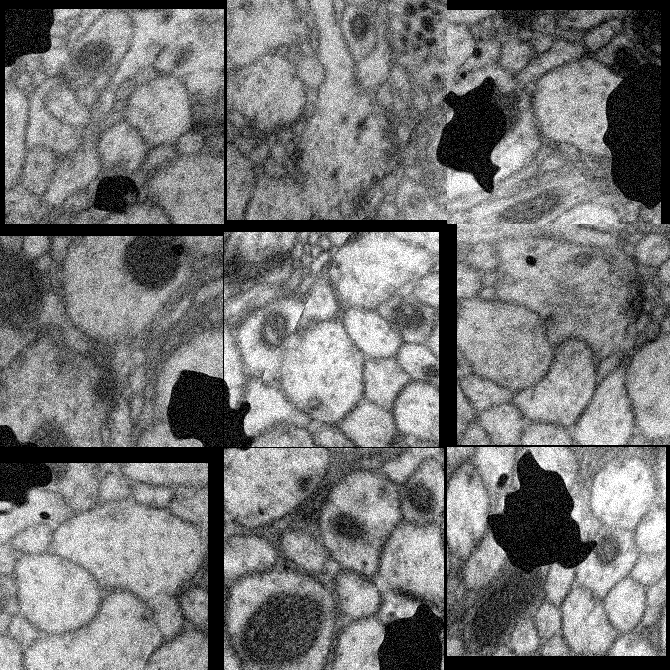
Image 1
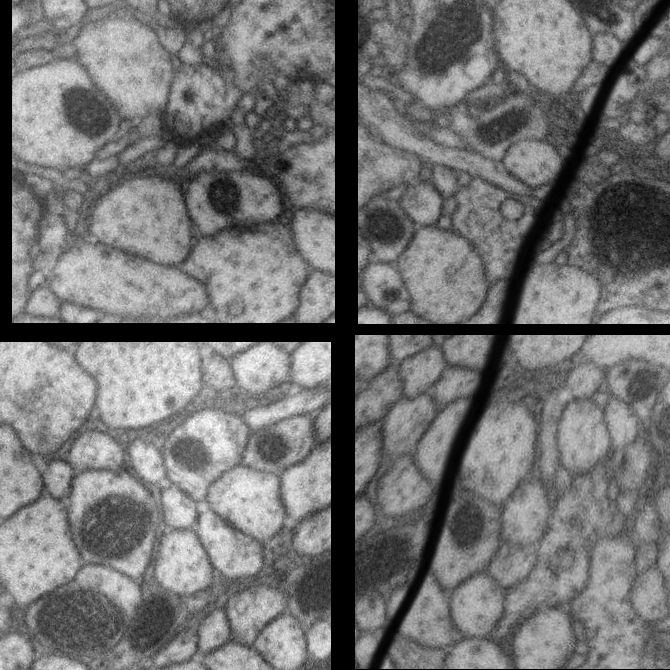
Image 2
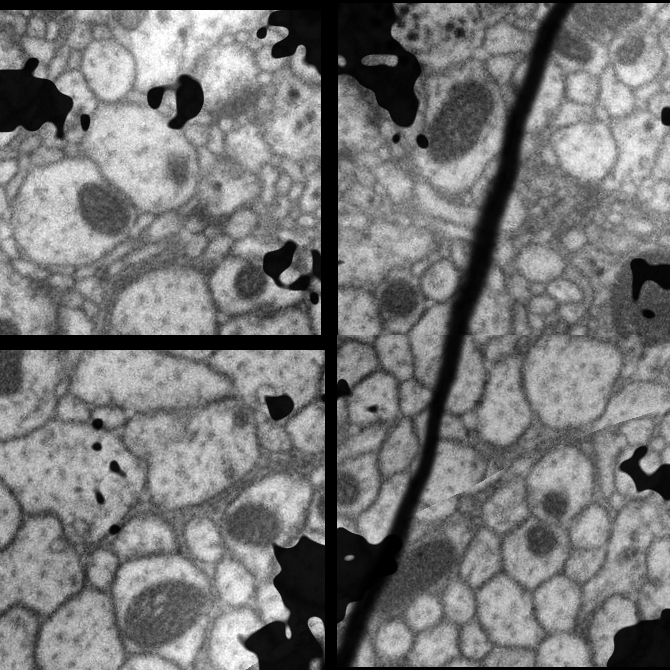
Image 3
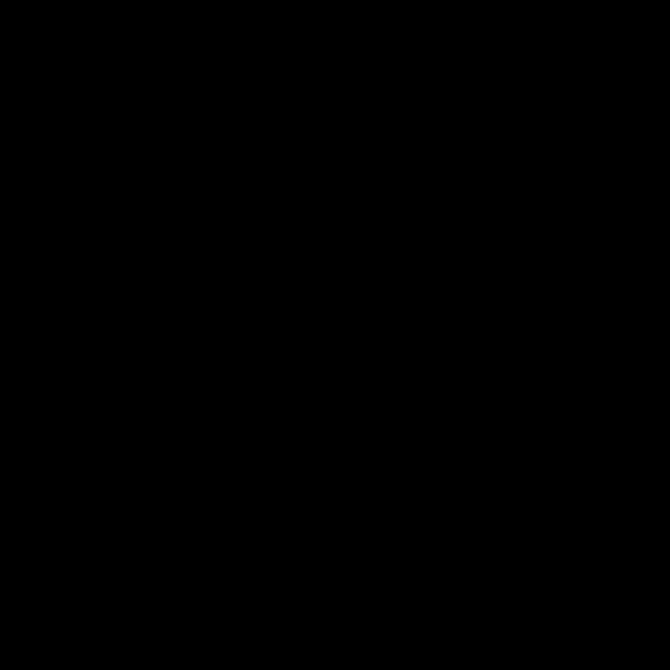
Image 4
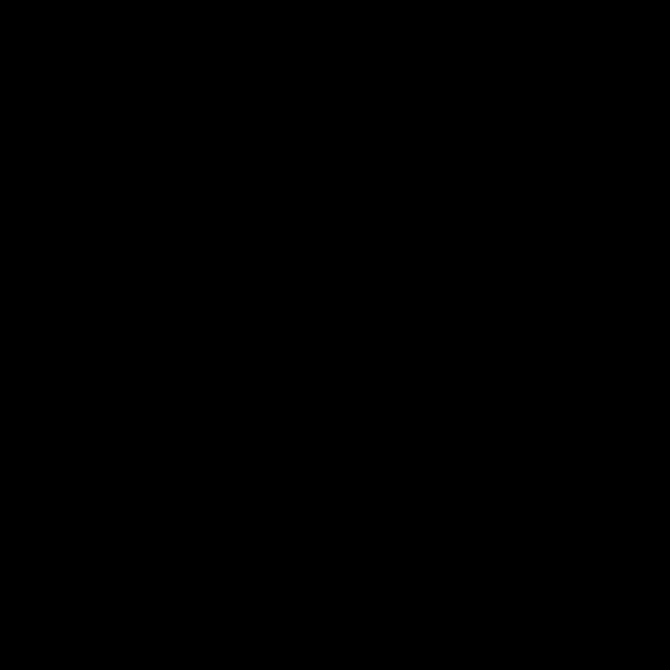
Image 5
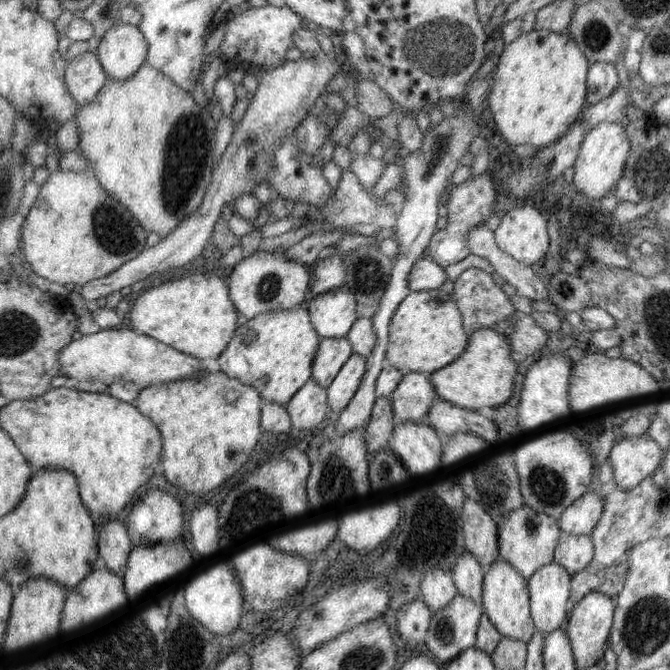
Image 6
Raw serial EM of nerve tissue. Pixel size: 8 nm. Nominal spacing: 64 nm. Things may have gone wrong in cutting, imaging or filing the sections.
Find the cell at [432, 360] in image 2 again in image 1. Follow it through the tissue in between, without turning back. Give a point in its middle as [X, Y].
[502, 424]

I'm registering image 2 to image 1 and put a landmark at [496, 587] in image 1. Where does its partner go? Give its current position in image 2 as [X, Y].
[326, 562]

